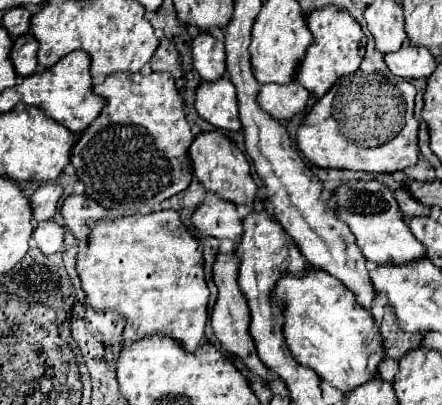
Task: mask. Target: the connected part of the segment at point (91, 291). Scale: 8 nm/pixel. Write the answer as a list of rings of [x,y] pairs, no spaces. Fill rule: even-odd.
[[[71,195],[63,201],[61,215],[77,241],[87,241],[89,237],[89,249],[77,255],[77,273],[87,303],[93,309],[111,309],[125,315],[125,341],[141,341],[149,335],[163,333],[177,339],[191,353],[201,345],[209,303],[209,287],[203,273],[203,245],[183,225],[177,211],[155,211],[109,221],[105,219],[107,211],[87,195]]]

